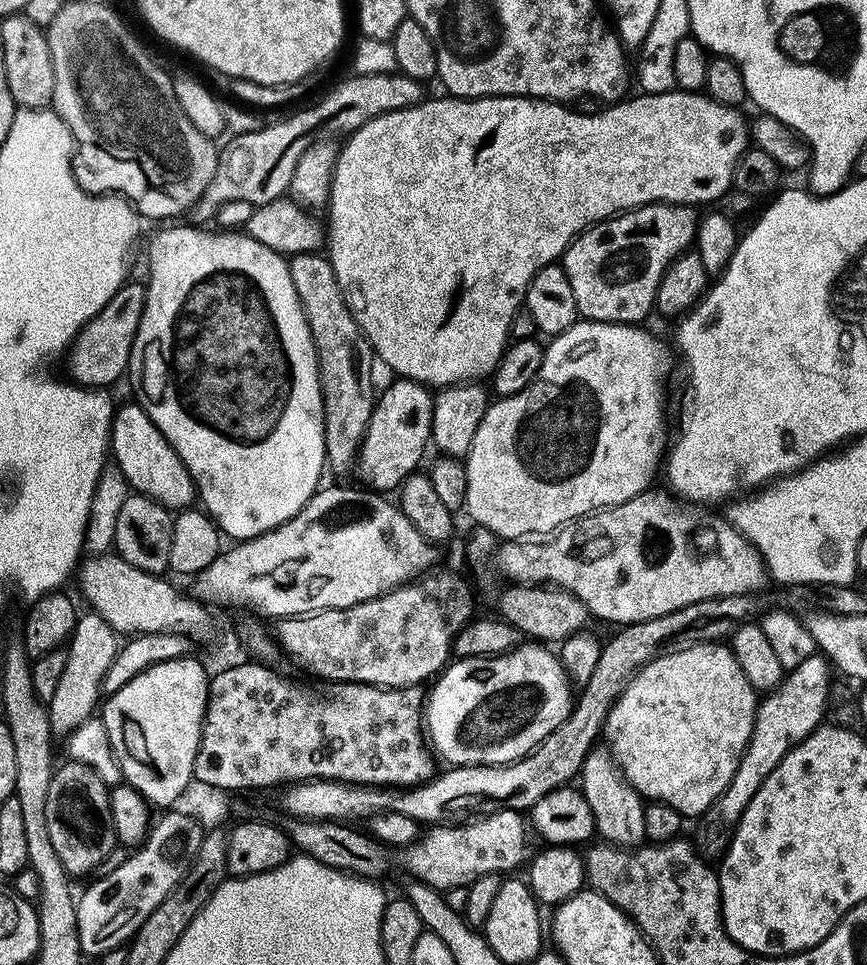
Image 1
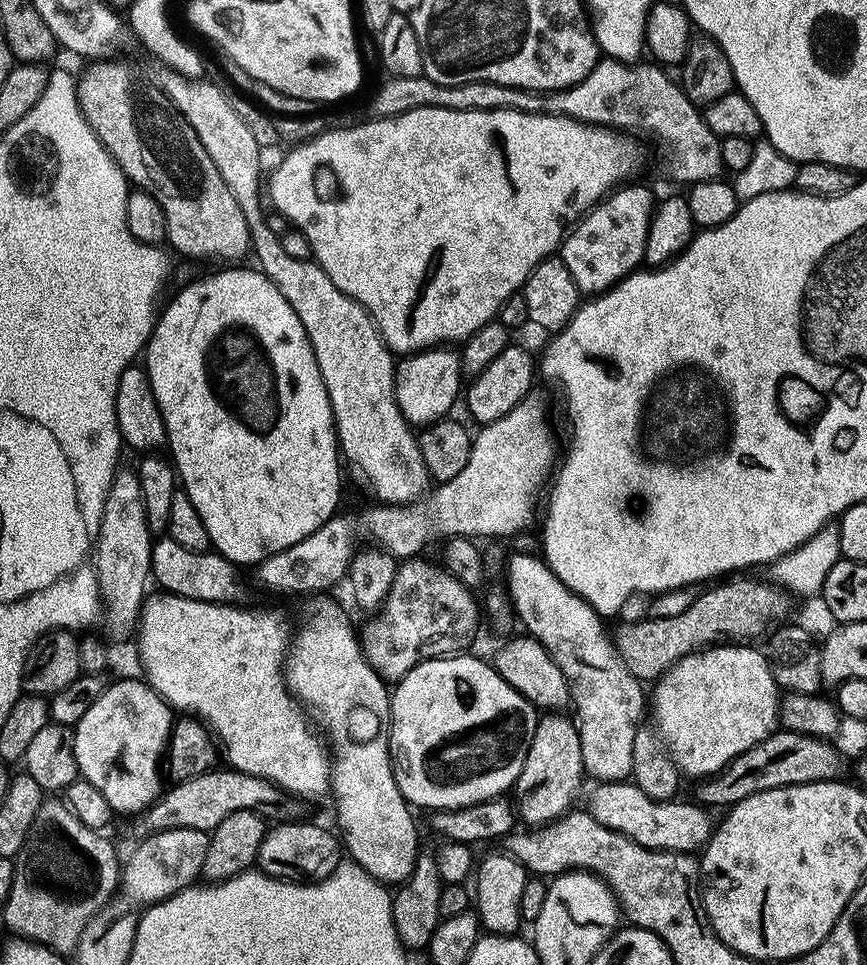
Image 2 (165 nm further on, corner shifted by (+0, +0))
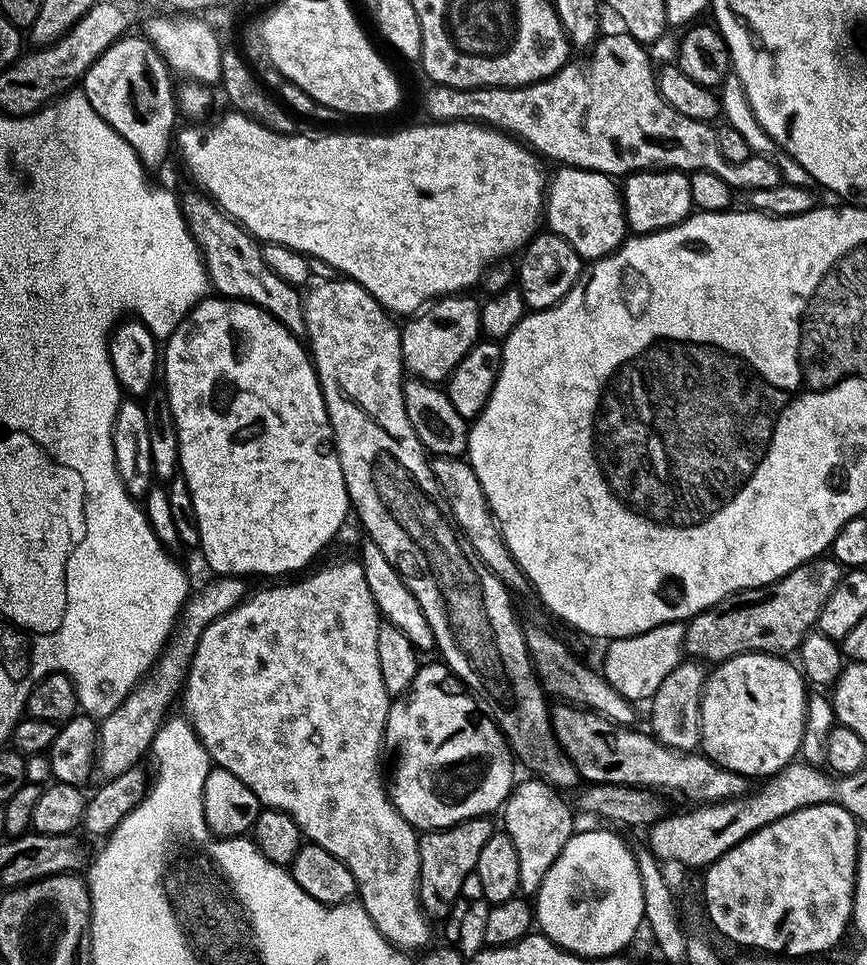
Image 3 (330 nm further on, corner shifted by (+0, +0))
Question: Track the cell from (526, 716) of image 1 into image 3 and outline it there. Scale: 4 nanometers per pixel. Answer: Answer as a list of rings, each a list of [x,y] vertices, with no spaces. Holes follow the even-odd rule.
[[[435,663],[420,667],[408,689],[407,702],[404,702],[406,699],[395,699],[388,707],[385,724],[385,743],[392,744],[400,752],[394,780],[392,784],[390,782],[390,799],[403,820],[420,832],[440,831],[464,820],[492,814],[488,812],[495,808],[497,811],[503,805],[517,779],[518,764],[504,732],[490,715],[484,714],[481,718],[476,698],[449,673],[448,665]]]

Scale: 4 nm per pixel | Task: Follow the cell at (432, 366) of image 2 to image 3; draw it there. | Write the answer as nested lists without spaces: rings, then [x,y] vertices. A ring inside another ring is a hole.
[[[472,294],[443,296],[429,303],[419,314],[413,315],[408,325],[400,328],[402,358],[405,369],[413,377],[440,384],[448,377],[482,336],[480,326],[481,305]]]

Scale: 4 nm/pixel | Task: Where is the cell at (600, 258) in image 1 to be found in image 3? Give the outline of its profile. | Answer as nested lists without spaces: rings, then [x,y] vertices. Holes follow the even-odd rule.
[[[560,166],[546,184],[546,224],[579,254],[581,261],[595,262],[616,252],[629,235],[621,189],[613,177],[585,168]]]

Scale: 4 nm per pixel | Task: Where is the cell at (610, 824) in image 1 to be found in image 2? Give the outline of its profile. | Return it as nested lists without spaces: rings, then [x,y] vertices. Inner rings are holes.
[[[518,552],[511,556],[508,566],[506,568],[506,580],[508,582],[508,588],[506,588],[506,592],[511,604],[511,607],[516,608],[516,612],[524,624],[525,628],[523,628],[529,635],[535,637],[535,639],[539,642],[539,644],[547,650],[547,653],[550,654],[552,658],[554,658],[555,665],[558,666],[559,670],[561,670],[563,676],[566,678],[568,682],[568,690],[570,693],[571,703],[576,704],[576,716],[575,719],[578,721],[578,727],[580,730],[580,741],[582,742],[582,762],[584,763],[585,773],[589,777],[593,776],[593,781],[596,782],[613,782],[612,780],[616,780],[615,782],[624,782],[629,779],[632,775],[632,759],[634,758],[634,734],[636,733],[636,729],[638,725],[641,723],[640,715],[645,715],[646,712],[646,688],[641,681],[636,679],[636,676],[630,675],[629,668],[626,666],[624,662],[619,658],[619,653],[615,648],[615,643],[611,638],[611,635],[606,634],[605,630],[602,628],[603,619],[600,614],[596,612],[584,599],[582,599],[576,593],[573,593],[569,590],[568,587],[565,586],[562,581],[557,578],[555,574],[553,574],[550,567],[548,567],[547,563],[541,557],[534,557],[530,554],[524,554],[522,552]]]

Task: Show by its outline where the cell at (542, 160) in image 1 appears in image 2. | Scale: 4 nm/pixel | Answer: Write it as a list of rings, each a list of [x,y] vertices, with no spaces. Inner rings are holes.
[[[415,108],[397,116],[368,118],[365,124],[356,124],[353,128],[336,128],[314,137],[309,144],[298,145],[293,152],[285,154],[284,161],[269,176],[267,173],[266,196],[272,199],[271,207],[283,215],[293,229],[303,232],[312,248],[312,256],[320,268],[326,270],[330,282],[367,310],[389,349],[396,354],[411,354],[452,342],[448,340],[463,342],[482,326],[493,323],[506,298],[521,291],[540,261],[559,249],[570,226],[609,192],[635,177],[632,175],[640,168],[639,143],[635,135],[623,130],[583,124],[581,120],[557,116],[555,112],[520,112],[517,108]]]

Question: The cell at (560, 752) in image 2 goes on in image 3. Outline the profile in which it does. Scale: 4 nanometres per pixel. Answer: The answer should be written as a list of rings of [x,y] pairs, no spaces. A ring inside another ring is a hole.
[[[521,779],[502,805],[503,831],[514,842],[514,850],[518,854],[520,863],[518,866],[520,888],[528,891],[528,894],[535,893],[539,888],[540,883],[546,878],[550,866],[566,846],[568,837],[574,832],[572,814],[563,798],[560,797],[563,795],[548,780],[532,779],[536,780],[522,781],[523,779]]]

